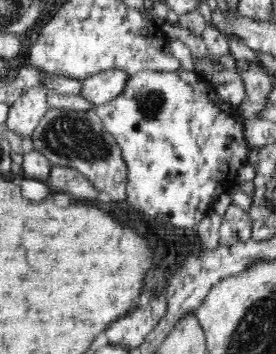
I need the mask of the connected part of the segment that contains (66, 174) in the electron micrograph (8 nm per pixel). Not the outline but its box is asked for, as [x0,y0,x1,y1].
[46,166,100,200]

